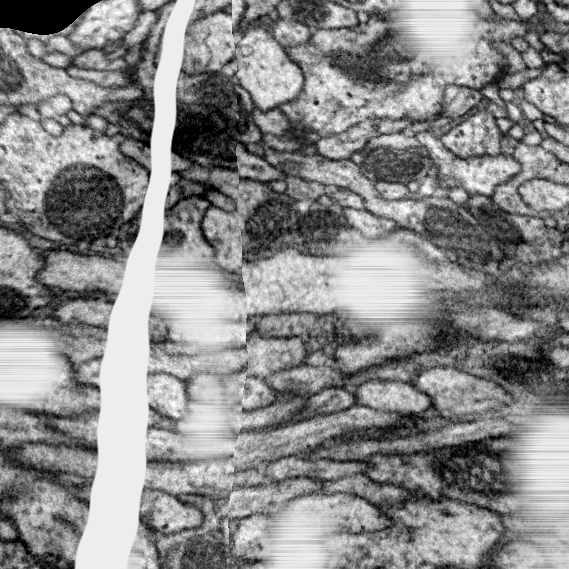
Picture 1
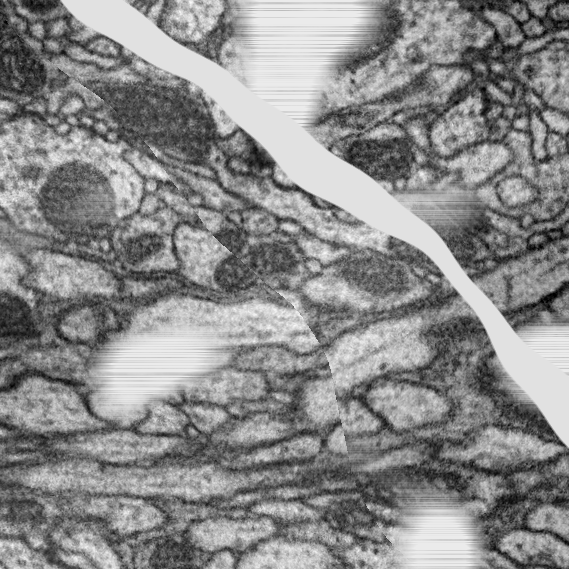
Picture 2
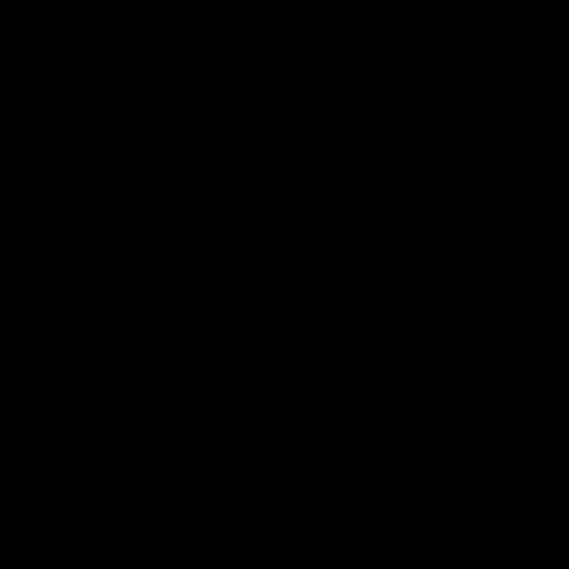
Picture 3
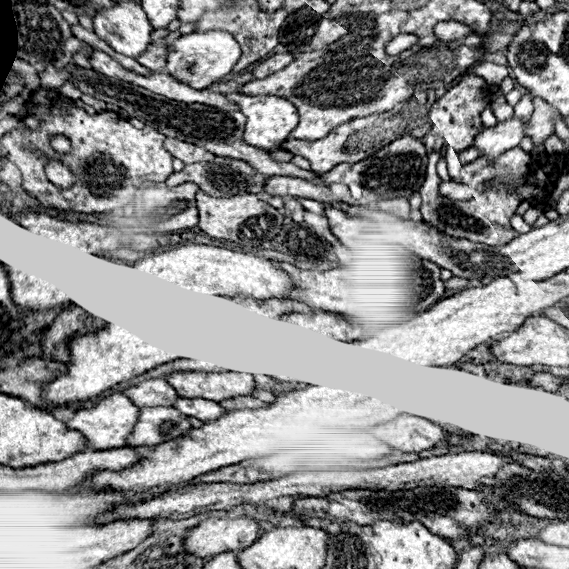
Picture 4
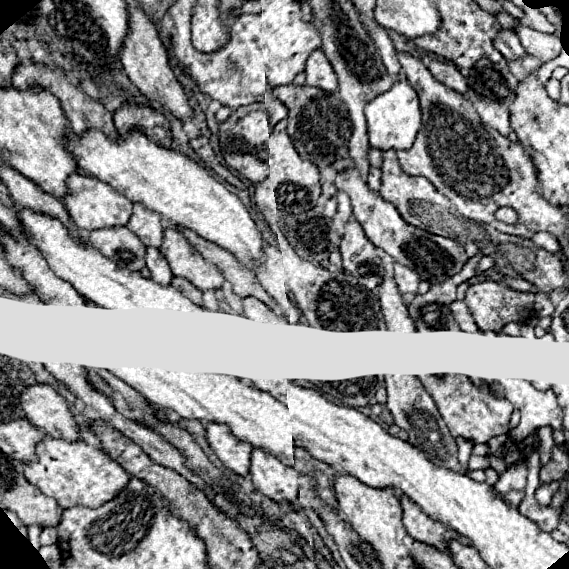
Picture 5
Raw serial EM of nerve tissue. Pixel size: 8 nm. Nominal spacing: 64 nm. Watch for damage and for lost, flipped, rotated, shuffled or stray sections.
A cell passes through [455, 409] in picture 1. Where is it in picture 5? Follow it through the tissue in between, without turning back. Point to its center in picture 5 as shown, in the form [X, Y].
[278, 483]

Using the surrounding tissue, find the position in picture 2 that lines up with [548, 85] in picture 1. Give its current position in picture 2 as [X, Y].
[549, 59]

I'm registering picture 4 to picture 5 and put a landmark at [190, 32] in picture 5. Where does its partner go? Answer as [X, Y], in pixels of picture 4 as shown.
[52, 184]

